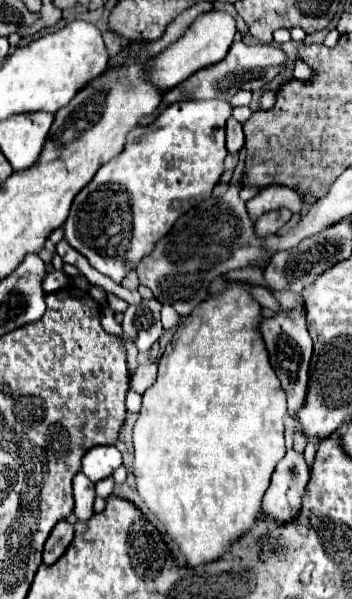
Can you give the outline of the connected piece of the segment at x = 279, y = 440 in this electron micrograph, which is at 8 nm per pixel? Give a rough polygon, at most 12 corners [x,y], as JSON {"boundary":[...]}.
{"boundary":[[240,286],[198,304],[134,424],[138,496],[222,558],[284,458]]}

